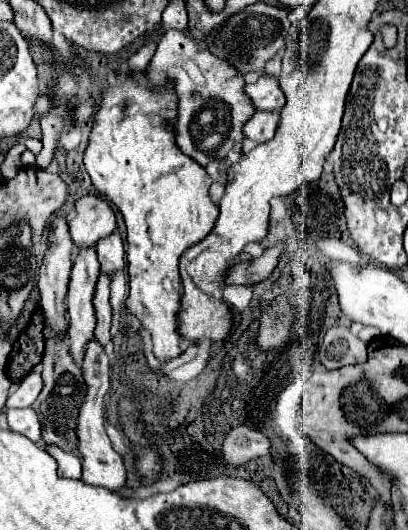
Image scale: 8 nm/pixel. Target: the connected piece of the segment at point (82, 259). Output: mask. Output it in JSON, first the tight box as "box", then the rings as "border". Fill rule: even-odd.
{"box":[67,249,99,363],"border":[[[83,249],[79,251],[73,269],[71,269],[71,281],[69,281],[69,295],[67,295],[67,313],[69,313],[69,351],[77,363],[81,363],[81,357],[85,357],[85,345],[93,341],[93,329],[95,329],[95,307],[93,307],[93,295],[95,295],[95,285],[99,279],[99,261],[95,249]]]}

